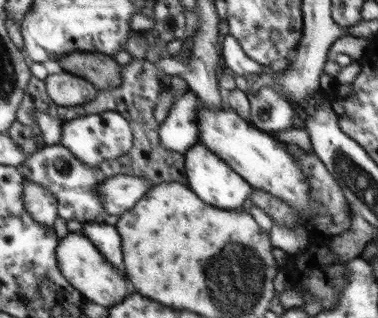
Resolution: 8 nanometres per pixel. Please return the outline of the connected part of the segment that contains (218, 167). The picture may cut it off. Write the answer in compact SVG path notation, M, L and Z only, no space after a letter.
M203 144L191 146L184 155L187 183L191 191L207 205L225 210L239 210L245 200L252 194L253 187L244 181L231 167L223 162L217 154Z

